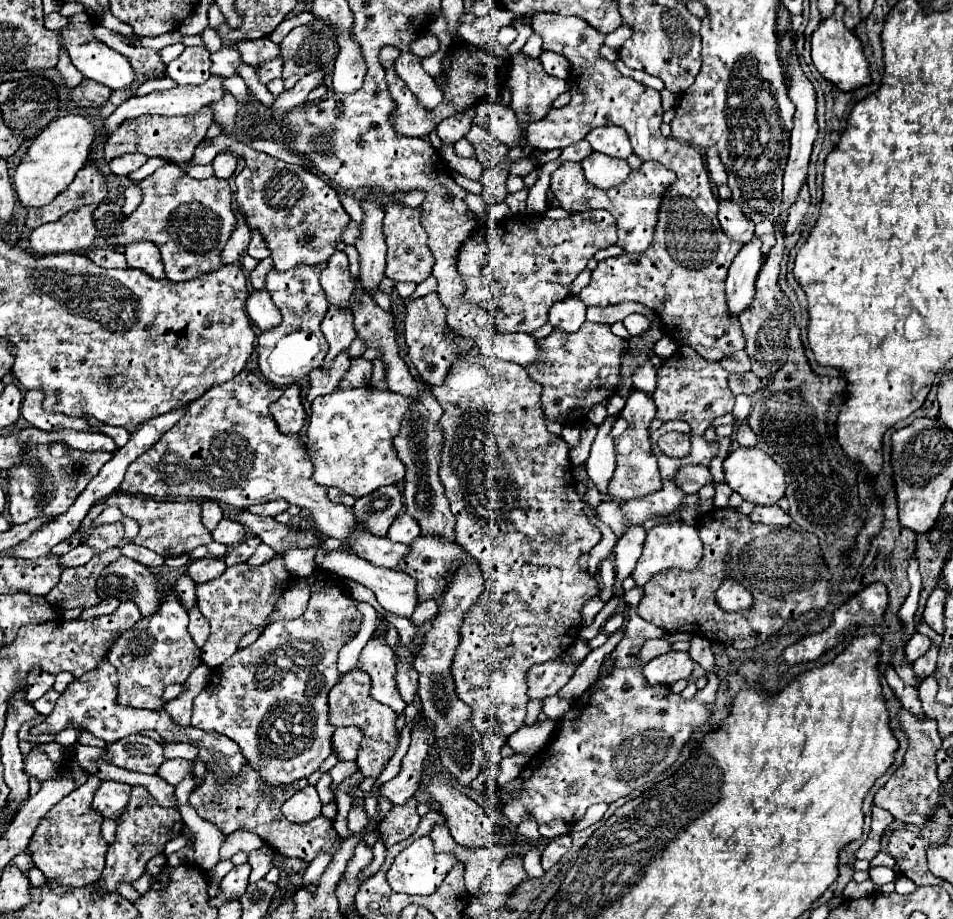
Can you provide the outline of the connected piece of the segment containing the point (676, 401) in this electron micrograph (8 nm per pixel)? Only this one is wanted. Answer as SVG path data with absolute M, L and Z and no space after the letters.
M678 349L670 359L662 363L658 373L658 387L652 395L656 403L656 419L670 421L682 419L690 423L692 435L704 435L706 427L720 415L726 415L734 407L734 395L728 389L728 371L718 361L708 361L692 349Z

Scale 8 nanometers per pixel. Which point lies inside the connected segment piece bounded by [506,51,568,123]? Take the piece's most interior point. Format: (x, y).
(533, 90)

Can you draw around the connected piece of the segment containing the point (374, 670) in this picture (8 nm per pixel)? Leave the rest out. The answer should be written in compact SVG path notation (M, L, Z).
M376 637L366 643L358 661L358 669L366 671L372 677L370 697L392 707L398 715L402 715L406 709L406 701L402 699L396 687L396 665L396 653L386 645L384 639Z

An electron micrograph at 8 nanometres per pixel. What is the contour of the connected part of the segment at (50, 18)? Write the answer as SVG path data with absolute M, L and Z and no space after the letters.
M50 13L50 15L44 17L44 25L46 25L48 29L54 29L54 31L64 29L66 23L70 23L70 17L62 17L60 13Z

